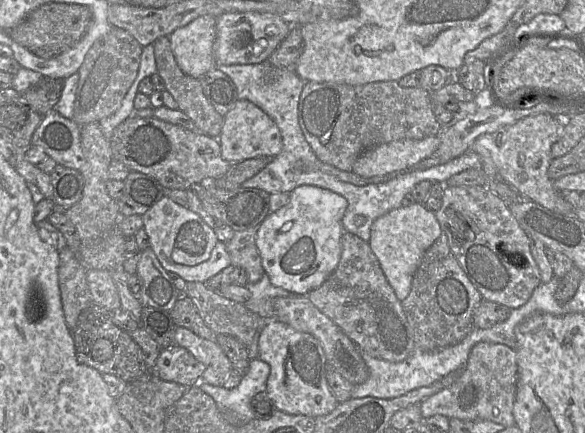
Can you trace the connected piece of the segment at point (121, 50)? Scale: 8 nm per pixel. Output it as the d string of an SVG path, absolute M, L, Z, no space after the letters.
M112 26L107 34L98 38L87 52L79 68L72 120L80 127L114 114L133 84L140 66L143 47L127 31Z

